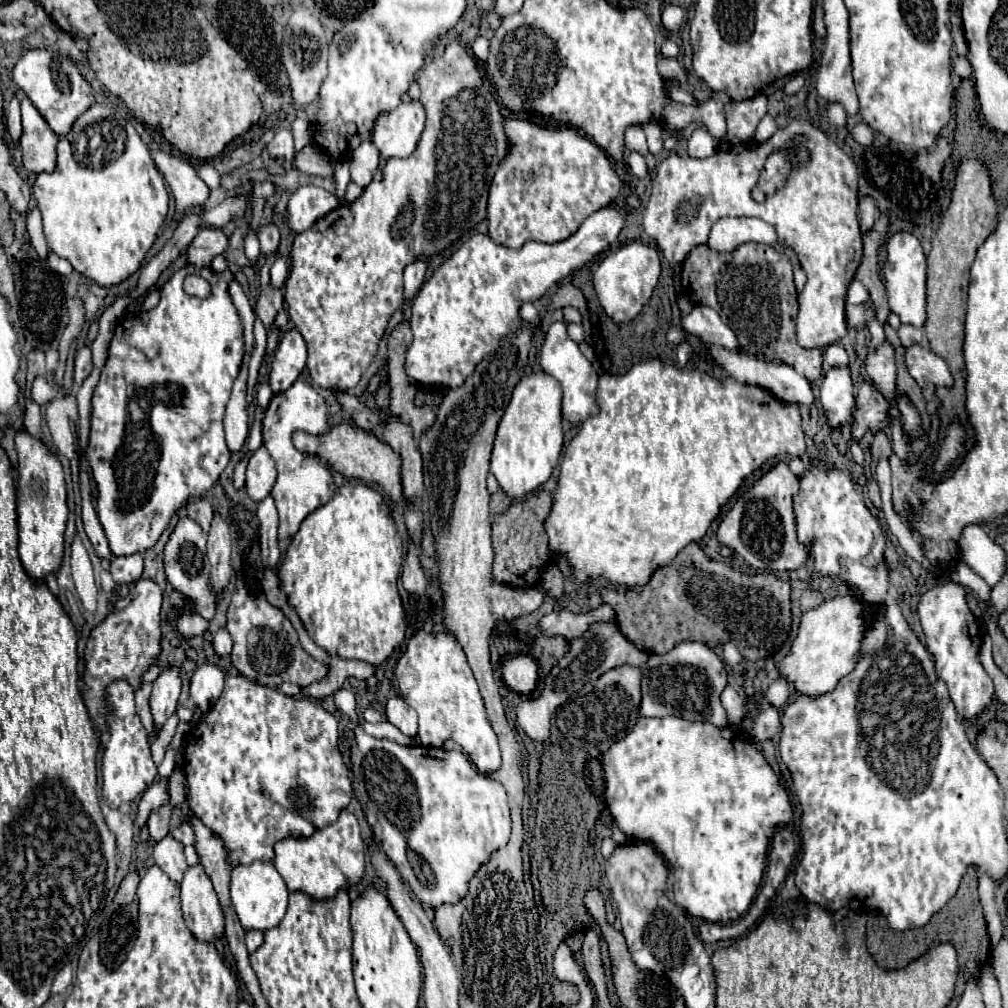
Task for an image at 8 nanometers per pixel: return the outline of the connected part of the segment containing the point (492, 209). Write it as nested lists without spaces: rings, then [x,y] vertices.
[[[507,115],[503,129],[509,149],[491,181],[487,203],[489,237],[495,243],[519,249],[527,241],[565,241],[591,213],[619,195],[621,179],[605,151],[571,125],[543,127],[527,117]]]

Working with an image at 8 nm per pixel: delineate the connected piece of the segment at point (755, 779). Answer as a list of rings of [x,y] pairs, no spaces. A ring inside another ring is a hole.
[[[641,717],[639,725],[623,737],[623,741],[617,741],[611,745],[611,749],[603,755],[603,773],[605,773],[605,803],[607,809],[611,811],[617,827],[627,835],[627,837],[637,837],[641,841],[647,841],[659,849],[661,855],[665,855],[667,863],[671,865],[671,873],[675,875],[675,901],[693,917],[705,919],[709,923],[729,923],[737,921],[743,917],[755,899],[759,885],[763,881],[763,871],[765,871],[765,859],[767,859],[767,845],[769,837],[773,835],[773,829],[781,823],[791,823],[793,821],[793,809],[789,803],[787,791],[781,787],[779,779],[767,765],[765,757],[757,751],[755,743],[745,735],[727,735],[721,729],[715,729],[713,725],[701,723],[701,721],[685,721],[681,717]]]

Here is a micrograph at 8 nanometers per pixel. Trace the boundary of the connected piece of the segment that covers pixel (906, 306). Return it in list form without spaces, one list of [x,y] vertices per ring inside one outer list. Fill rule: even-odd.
[[[895,233],[887,243],[887,263],[883,265],[883,283],[889,299],[889,307],[899,315],[901,323],[917,329],[925,327],[925,253],[921,243],[911,233]]]

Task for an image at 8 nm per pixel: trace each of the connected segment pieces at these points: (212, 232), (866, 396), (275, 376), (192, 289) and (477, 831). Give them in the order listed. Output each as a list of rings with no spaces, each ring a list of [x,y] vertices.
[[[207,227],[199,231],[199,235],[191,241],[187,249],[187,259],[193,265],[199,267],[209,267],[215,255],[221,255],[229,249],[229,239],[223,233],[223,229],[217,227]]]
[[[863,383],[857,395],[857,411],[855,411],[857,425],[853,427],[853,437],[861,439],[867,429],[871,429],[873,433],[883,429],[891,421],[887,407],[889,405],[883,399],[883,395],[877,391],[877,387]]]
[[[287,331],[281,339],[281,345],[275,351],[269,383],[273,393],[287,391],[301,375],[307,363],[307,345],[299,331]]]
[[[187,275],[185,277],[185,291],[195,297],[209,297],[211,295],[211,285],[201,277],[201,275]]]
[[[357,725],[353,731],[353,787],[381,849],[389,855],[401,877],[409,883],[411,891],[423,905],[439,907],[443,903],[457,903],[467,893],[475,871],[491,857],[493,851],[507,843],[511,823],[503,785],[489,775],[479,773],[461,751],[431,749],[421,745],[405,747],[389,739],[375,739],[367,735],[361,725]]]

